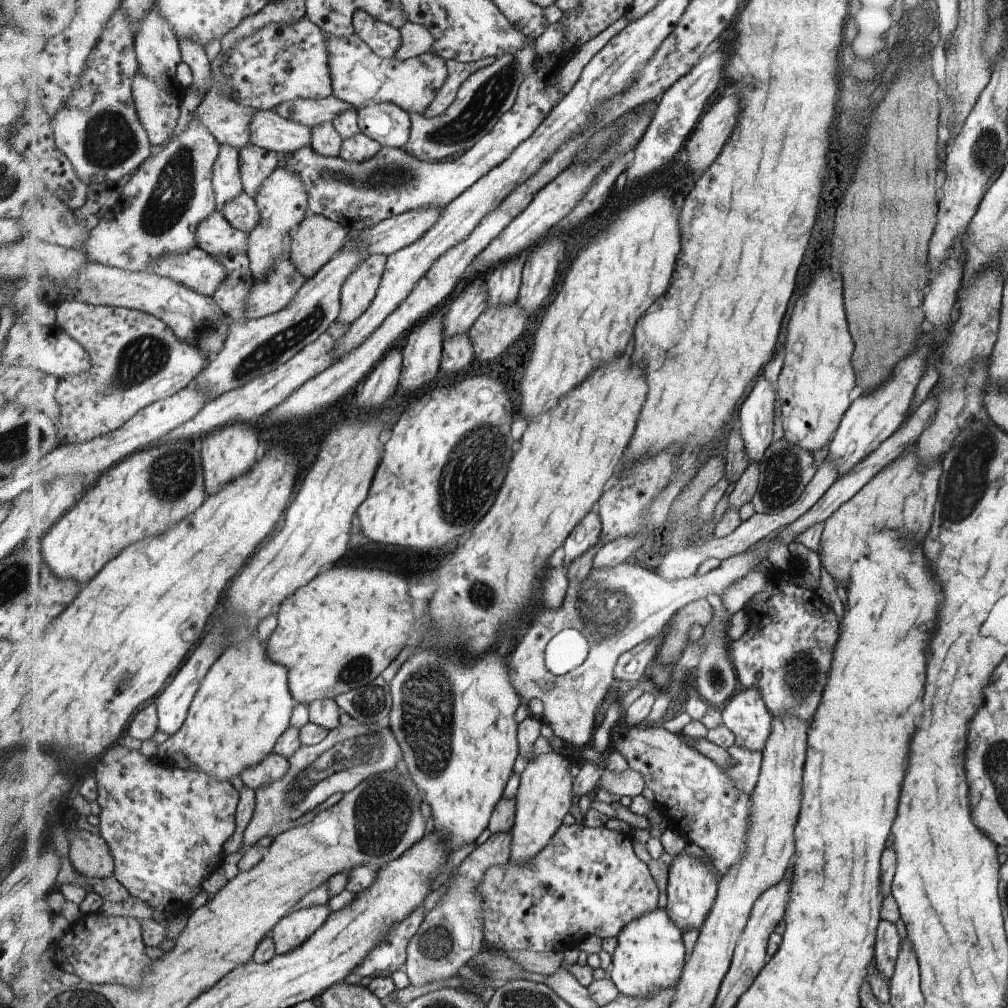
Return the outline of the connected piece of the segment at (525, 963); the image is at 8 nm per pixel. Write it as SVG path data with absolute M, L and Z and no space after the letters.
M509 951L507 955L513 962L517 962L523 970L546 976L557 972L563 962L563 955L556 951Z

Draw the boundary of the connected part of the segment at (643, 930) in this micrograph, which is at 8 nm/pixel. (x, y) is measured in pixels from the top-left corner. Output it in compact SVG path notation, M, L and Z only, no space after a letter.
M666 907L631 921L620 933L615 954L611 956L610 974L621 993L634 997L649 997L679 984L689 955L684 933L669 916Z

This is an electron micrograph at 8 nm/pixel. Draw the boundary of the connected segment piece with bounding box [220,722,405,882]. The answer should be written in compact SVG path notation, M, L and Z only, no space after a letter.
M351 722L332 729L320 744L302 746L299 752L289 759L291 770L288 776L279 778L277 782L265 785L264 789L256 792L256 808L243 832L241 846L236 852L226 855L220 867L227 881L234 880L240 874L238 864L261 838L275 838L283 832L300 827L322 807L355 790L367 778L396 770L397 762L404 760L405 754L401 749L401 742L395 738L393 728L388 727L387 730L381 730L379 724Z

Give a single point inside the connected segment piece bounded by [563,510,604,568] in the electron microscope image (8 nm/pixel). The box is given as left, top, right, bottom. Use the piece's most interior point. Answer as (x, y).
(589, 532)

